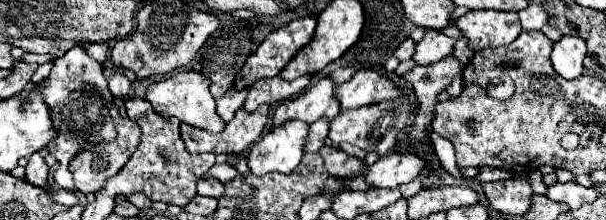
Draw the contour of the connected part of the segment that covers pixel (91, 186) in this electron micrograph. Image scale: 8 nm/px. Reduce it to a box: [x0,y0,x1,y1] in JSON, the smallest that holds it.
[69,103,141,195]

